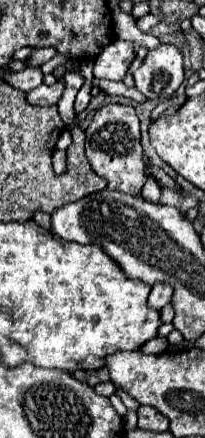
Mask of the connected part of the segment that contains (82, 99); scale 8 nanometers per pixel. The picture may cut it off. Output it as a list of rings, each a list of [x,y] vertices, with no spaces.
[[[86,80],[86,84],[80,88],[80,92],[78,92],[78,96],[76,96],[76,104],[74,104],[74,110],[76,110],[76,114],[80,114],[80,112],[84,112],[86,110],[86,106],[90,104],[90,82]]]

